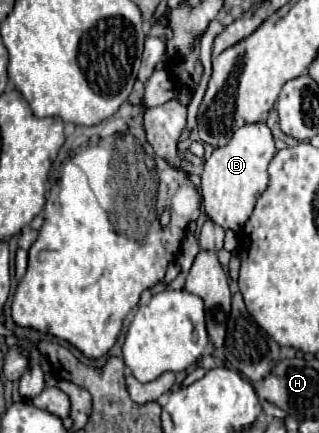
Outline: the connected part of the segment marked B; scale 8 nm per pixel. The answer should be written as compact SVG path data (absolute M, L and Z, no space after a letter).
M265 122L241 126L225 146L215 148L205 160L205 170L201 174L201 196L207 218L213 218L213 222L225 230L239 232L253 212L253 202L267 188L267 166L275 152L273 134Z

